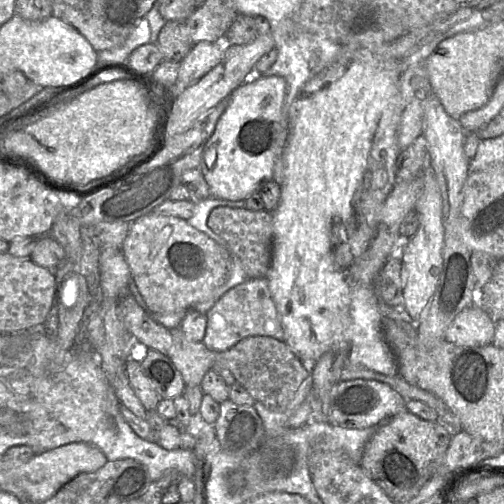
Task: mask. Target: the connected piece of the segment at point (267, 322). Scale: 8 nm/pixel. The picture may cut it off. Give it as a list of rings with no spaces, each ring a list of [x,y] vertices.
[[[266,278],[248,279],[229,289],[205,315],[206,331],[200,342],[211,351],[226,351],[250,336],[267,336],[283,340],[283,328]]]

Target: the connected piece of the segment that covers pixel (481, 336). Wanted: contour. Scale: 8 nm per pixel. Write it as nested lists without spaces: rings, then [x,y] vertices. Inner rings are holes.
[[[478,305],[461,311],[448,327],[444,339],[464,347],[480,347],[493,343],[495,320]]]

